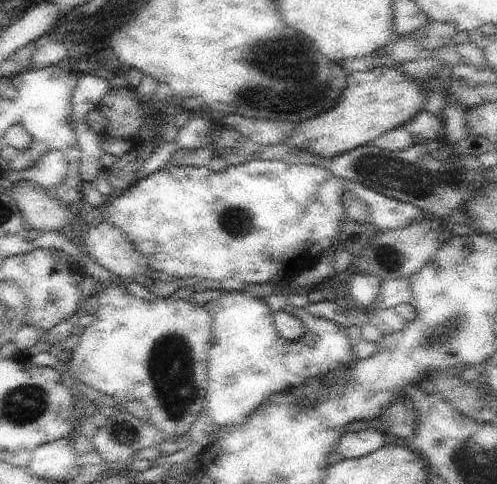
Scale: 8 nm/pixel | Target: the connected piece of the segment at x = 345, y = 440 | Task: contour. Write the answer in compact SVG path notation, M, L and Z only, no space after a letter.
M360 430L347 432L342 436L337 452L345 459L362 458L378 450L386 442L384 434L378 430Z

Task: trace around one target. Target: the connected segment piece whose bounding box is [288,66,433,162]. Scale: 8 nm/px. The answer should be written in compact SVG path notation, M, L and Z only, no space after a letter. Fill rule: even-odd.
M374 66L367 71L349 72L344 94L336 102L336 106L297 125L296 132L292 134L292 138L288 138L288 142L298 150L312 152L314 156L332 162L341 154L373 143L382 133L410 122L420 110L425 109L428 94L426 84L432 82L432 79L424 82L402 74L394 66Z

